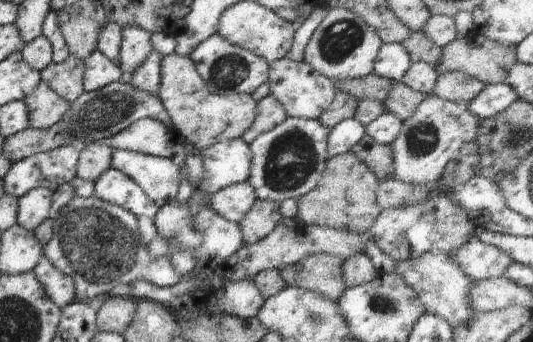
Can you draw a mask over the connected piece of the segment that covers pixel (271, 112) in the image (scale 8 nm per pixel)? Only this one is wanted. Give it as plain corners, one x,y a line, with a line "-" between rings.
271,94
266,95
264,99
260,99
257,102
255,113
254,123
252,123
250,129
241,138
248,145
258,135
271,131
275,126
280,125
280,123
283,123
288,118
282,105

